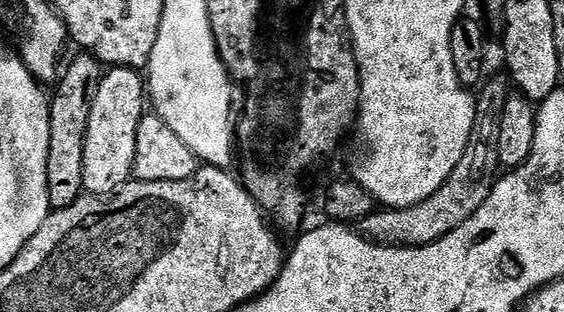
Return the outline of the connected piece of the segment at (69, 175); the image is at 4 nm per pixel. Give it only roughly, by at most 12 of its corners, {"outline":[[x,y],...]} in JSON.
{"outline":[[77,54],[49,100],[47,194],[56,210],[85,192],[83,142],[101,61]]}

